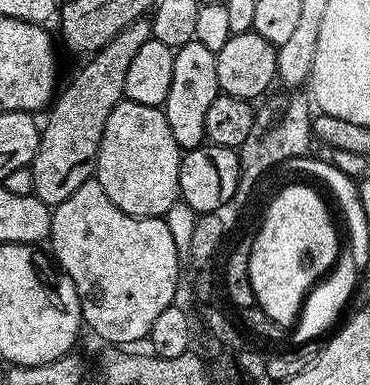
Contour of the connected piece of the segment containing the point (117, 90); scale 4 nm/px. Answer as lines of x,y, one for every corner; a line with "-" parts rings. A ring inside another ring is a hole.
150,19
135,20
125,26
121,34
114,36
88,59
91,61
72,78
71,85
54,97
46,113
47,124
45,120
39,133
37,154
29,165
33,174
33,194
41,202
52,206
65,202
77,186
94,177
105,122
109,114
113,114
113,106
124,99
125,74
137,50
152,38

